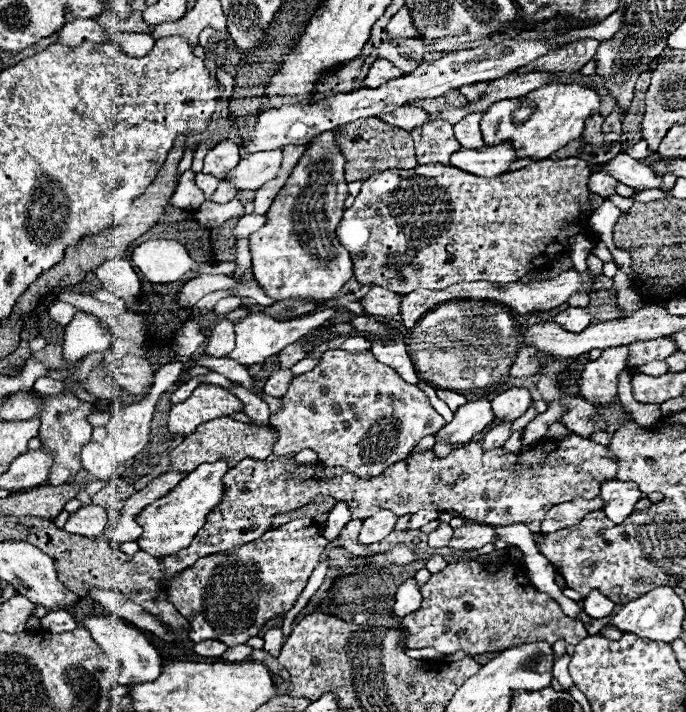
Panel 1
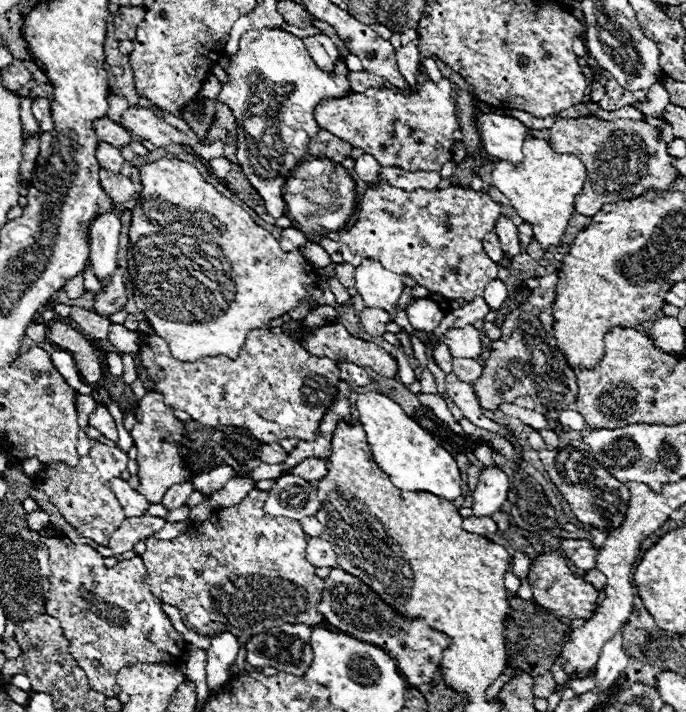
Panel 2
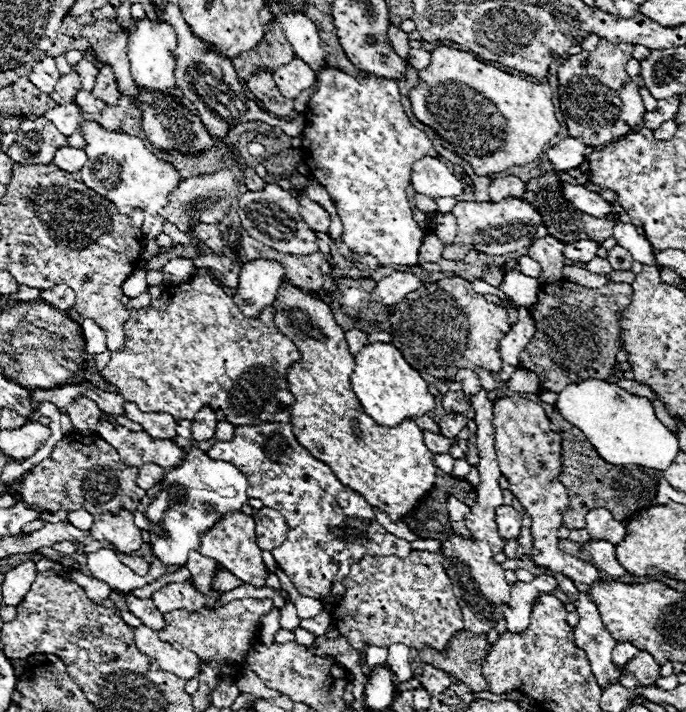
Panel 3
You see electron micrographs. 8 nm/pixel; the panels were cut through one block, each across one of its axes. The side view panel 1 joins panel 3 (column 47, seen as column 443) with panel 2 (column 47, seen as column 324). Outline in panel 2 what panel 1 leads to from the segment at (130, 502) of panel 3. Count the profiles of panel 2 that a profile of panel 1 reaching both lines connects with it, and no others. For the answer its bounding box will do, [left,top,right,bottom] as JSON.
[34,442,128,546]

